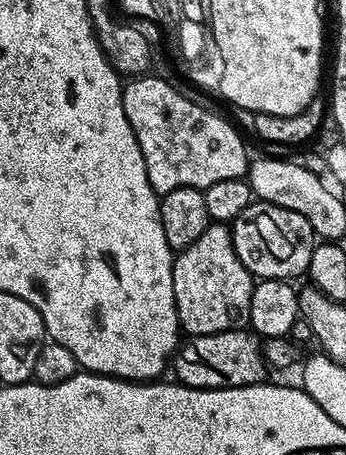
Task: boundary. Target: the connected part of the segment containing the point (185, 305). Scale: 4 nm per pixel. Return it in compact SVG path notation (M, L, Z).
M213 222L194 245L179 252L172 265L172 276L181 332L189 336L209 335L234 331L248 323L254 276L238 261L231 230L225 224Z

